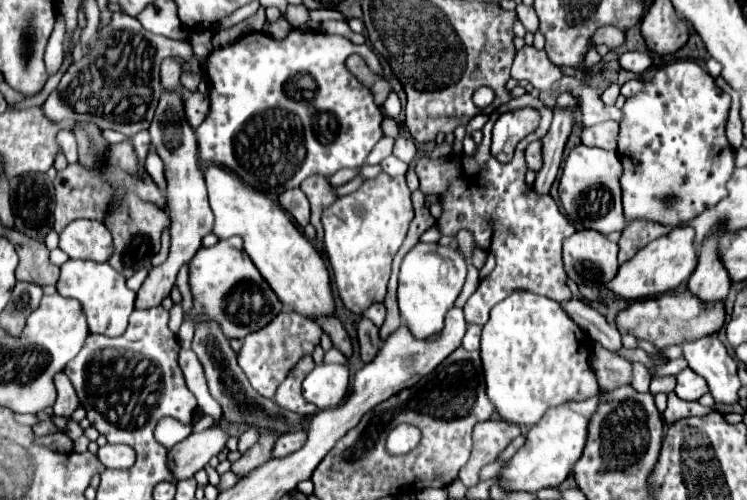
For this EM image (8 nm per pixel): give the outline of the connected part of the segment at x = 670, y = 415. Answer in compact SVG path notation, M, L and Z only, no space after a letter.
M670 392L668 394L668 406L664 410L664 422L666 424L672 424L680 418L686 418L686 416L704 416L708 412L712 412L714 408L704 408L700 406L698 402L686 402L686 400L680 400L676 396L676 392Z

